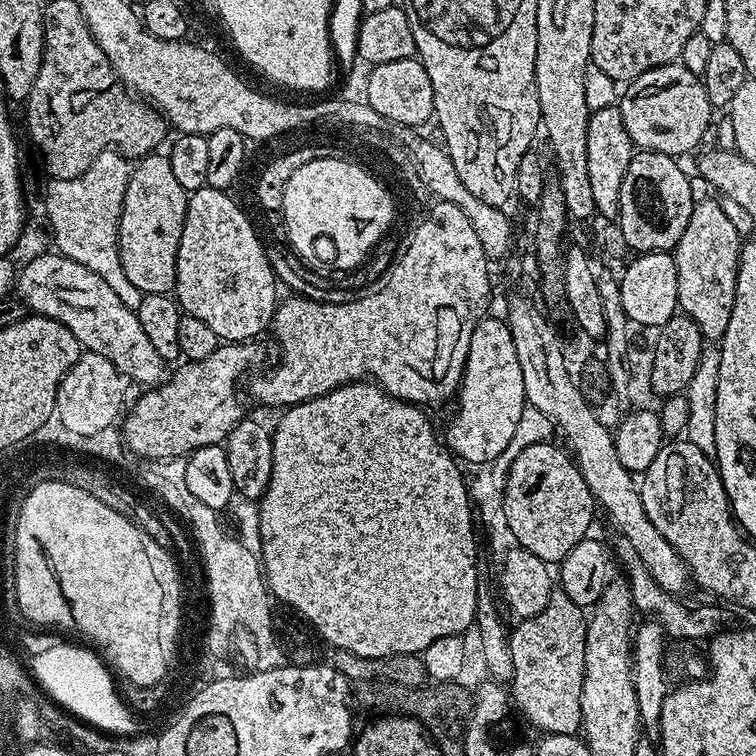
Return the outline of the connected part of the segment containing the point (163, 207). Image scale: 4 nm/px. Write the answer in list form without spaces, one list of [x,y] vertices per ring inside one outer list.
[[[149,154],[135,161],[122,206],[119,243],[122,268],[131,285],[143,294],[168,294],[176,287],[178,242],[182,242],[188,197],[189,193],[176,180],[167,155]]]

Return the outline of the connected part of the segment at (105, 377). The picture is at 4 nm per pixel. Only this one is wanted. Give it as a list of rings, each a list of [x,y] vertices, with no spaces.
[[[87,350],[83,351],[74,366],[63,376],[55,398],[56,411],[59,413],[59,417],[61,417],[61,421],[67,430],[84,436],[101,435],[102,431],[116,418],[117,420],[119,419],[120,413],[118,414],[118,412],[122,402],[122,383],[124,382],[120,373],[108,359]]]

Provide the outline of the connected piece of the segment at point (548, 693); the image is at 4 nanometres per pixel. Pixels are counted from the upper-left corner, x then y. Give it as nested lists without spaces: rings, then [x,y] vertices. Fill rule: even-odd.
[[[553,587],[546,606],[538,614],[521,619],[515,629],[511,629],[508,637],[510,654],[514,658],[514,670],[510,681],[510,699],[515,711],[518,711],[537,728],[537,733],[577,735],[582,725],[582,682],[586,666],[586,634],[588,620],[585,609],[579,608],[560,589]]]

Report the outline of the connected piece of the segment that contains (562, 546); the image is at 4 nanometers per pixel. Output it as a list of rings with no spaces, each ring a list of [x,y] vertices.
[[[552,442],[527,446],[514,460],[504,490],[508,525],[518,546],[547,564],[559,564],[566,554],[589,535],[596,511],[592,491],[573,457]]]

